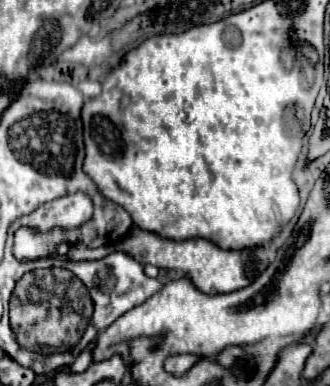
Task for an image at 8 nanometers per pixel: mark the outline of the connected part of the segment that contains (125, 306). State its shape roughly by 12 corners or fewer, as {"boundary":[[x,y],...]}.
{"boundary":[[123,252],[63,266],[87,284],[105,330],[161,288]]}

